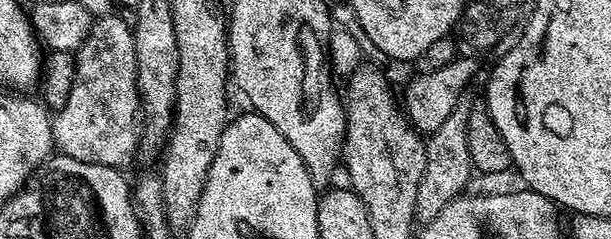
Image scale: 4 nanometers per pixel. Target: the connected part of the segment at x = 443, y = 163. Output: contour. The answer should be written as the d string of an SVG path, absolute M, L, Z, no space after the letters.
M459 104L447 116L443 124L426 139L423 179L419 182L416 196L417 207L422 213L438 214L451 199L460 197L474 175L473 161L467 141L467 123L472 107Z

